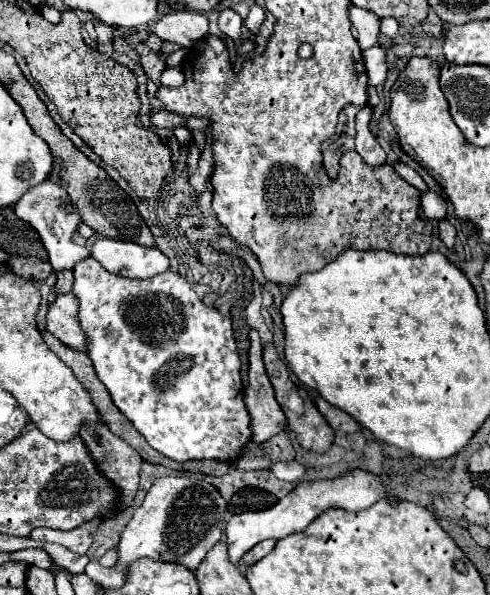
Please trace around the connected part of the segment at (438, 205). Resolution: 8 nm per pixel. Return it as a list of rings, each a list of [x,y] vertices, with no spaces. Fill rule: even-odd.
[[[424,192],[422,196],[420,196],[420,202],[422,202],[422,206],[424,206],[424,214],[430,218],[430,220],[442,220],[444,216],[446,216],[446,202],[440,198],[440,196],[436,196],[434,192]]]

